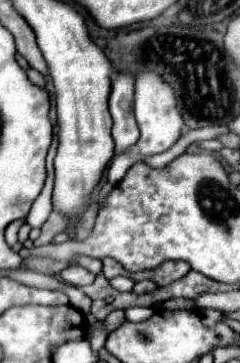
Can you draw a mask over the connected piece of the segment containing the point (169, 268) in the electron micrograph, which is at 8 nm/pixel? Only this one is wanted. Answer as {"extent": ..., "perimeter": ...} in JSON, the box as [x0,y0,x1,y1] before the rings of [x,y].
{"extent":[129,261,191,287],"perimeter":[[[165,261],[159,269],[155,271],[145,271],[145,273],[135,273],[135,275],[129,275],[135,283],[137,281],[143,281],[143,279],[151,279],[155,281],[159,287],[165,287],[165,285],[171,285],[173,281],[185,277],[187,273],[191,271],[189,263],[185,261]]]}

